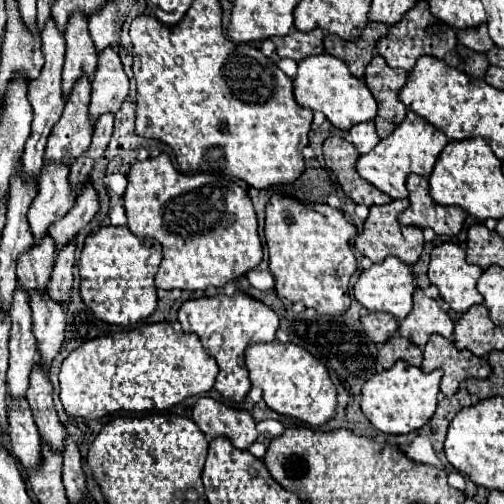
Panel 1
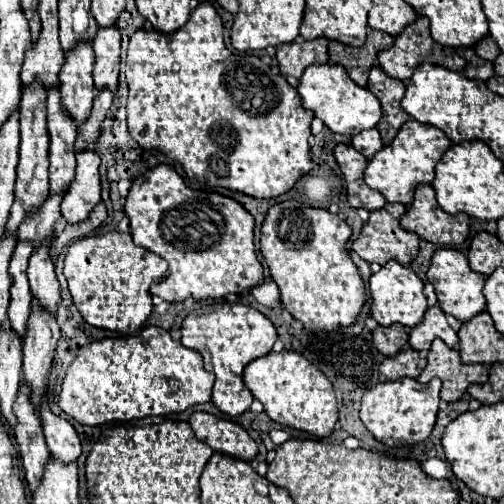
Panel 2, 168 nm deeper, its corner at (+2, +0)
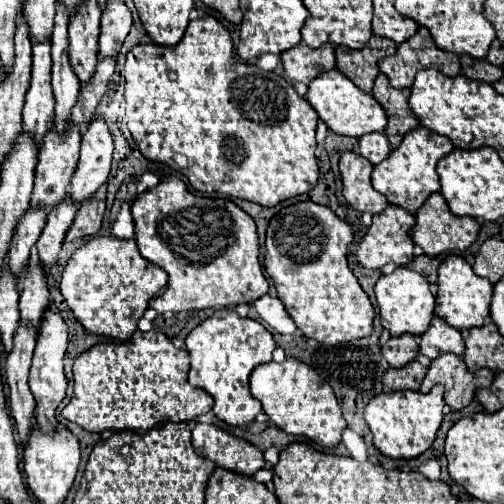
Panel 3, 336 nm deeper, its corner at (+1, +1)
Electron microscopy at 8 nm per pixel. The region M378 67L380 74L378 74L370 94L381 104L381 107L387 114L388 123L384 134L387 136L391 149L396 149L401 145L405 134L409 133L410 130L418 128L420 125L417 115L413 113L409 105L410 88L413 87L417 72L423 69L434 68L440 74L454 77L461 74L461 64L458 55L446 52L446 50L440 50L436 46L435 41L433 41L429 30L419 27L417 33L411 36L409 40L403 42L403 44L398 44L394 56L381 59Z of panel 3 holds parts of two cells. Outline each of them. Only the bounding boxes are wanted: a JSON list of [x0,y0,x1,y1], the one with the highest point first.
[[378,27,461,89],[370,73,420,149]]

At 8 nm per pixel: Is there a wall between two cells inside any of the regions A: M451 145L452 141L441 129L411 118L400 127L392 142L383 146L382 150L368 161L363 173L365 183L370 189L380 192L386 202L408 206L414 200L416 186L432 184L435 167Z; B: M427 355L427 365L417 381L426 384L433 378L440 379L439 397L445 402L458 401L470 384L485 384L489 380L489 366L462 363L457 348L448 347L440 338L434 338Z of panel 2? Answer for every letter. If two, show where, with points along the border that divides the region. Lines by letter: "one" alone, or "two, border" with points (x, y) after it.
A: one
B: one

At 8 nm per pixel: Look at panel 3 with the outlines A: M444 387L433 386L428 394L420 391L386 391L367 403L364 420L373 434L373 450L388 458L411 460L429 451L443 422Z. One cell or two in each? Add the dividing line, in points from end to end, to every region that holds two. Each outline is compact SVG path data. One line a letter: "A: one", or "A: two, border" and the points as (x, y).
A: one

